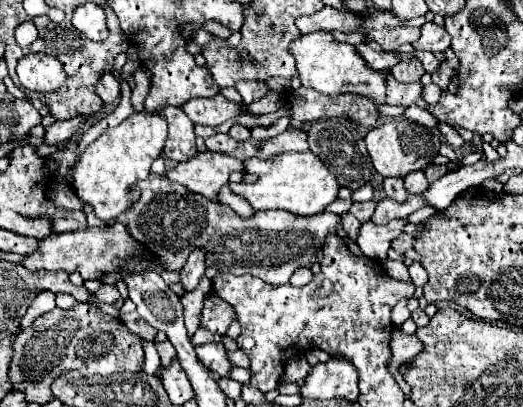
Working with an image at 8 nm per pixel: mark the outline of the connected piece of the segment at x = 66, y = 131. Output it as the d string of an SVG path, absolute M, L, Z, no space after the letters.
M78 116L78 118L72 118L72 120L66 120L66 122L54 122L52 126L46 128L46 134L44 134L44 144L52 146L52 144L60 144L64 140L70 140L76 130L84 124L84 116Z

